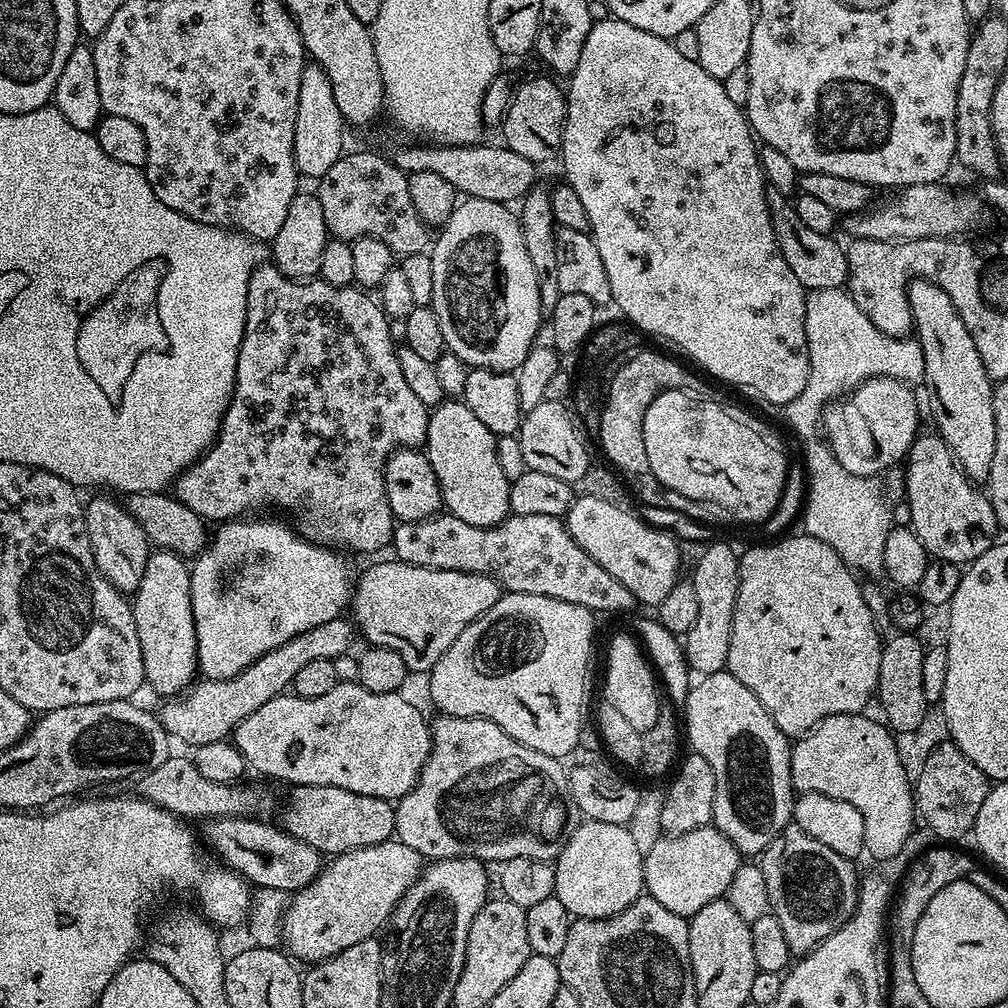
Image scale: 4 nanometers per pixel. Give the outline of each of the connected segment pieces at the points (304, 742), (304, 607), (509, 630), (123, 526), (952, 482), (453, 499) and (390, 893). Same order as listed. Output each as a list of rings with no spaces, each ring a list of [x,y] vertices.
[[[338,682],[334,686],[334,690],[329,690],[327,694],[321,694],[319,698],[302,698],[295,694],[285,694],[270,698],[270,702],[266,702],[266,706],[254,710],[254,714],[250,714],[250,718],[243,720],[234,733],[234,743],[240,752],[244,755],[247,767],[252,768],[256,772],[261,772],[264,776],[273,776],[276,780],[285,780],[288,786],[305,784],[306,786],[338,786],[342,790],[350,790],[354,794],[366,794],[374,798],[382,798],[383,800],[398,801],[416,785],[417,778],[420,777],[422,766],[426,762],[426,758],[432,749],[432,729],[429,721],[424,721],[424,716],[404,697],[400,692],[387,692],[386,694],[378,694],[366,690],[358,682],[341,683]]]
[[[237,518],[221,523],[217,532],[214,532],[214,539],[205,547],[199,556],[191,561],[190,571],[190,598],[192,599],[192,613],[196,623],[196,663],[201,677],[210,680],[225,680],[236,676],[239,672],[245,672],[253,662],[262,658],[270,650],[282,646],[282,642],[290,642],[298,634],[306,630],[314,630],[314,626],[322,626],[322,622],[341,619],[340,612],[349,607],[352,593],[354,591],[354,576],[348,573],[348,564],[339,556],[339,551],[331,547],[315,543],[299,535],[295,527],[287,528],[276,520],[252,520],[256,518]]]
[[[508,592],[501,595],[497,604],[490,606],[490,610],[486,610],[486,614],[482,614],[477,620],[472,620],[470,626],[466,626],[466,630],[462,630],[462,634],[454,638],[450,650],[446,650],[446,654],[442,654],[442,658],[438,658],[431,672],[427,673],[428,696],[432,699],[433,706],[437,708],[435,711],[445,716],[461,716],[462,718],[481,716],[502,726],[502,730],[506,730],[510,738],[547,756],[564,758],[567,752],[575,750],[576,743],[580,740],[580,727],[584,724],[584,691],[588,688],[588,659],[592,656],[592,635],[596,632],[596,624],[592,619],[594,619],[594,613],[591,608],[578,606],[574,602],[562,602],[558,598],[525,592]]]
[[[100,494],[87,501],[84,520],[87,522],[87,536],[91,542],[91,552],[99,572],[118,590],[125,594],[135,593],[145,573],[146,562],[151,553],[151,545],[141,524],[128,512],[123,503],[111,500],[111,495]]]
[[[939,434],[932,436],[917,435],[908,451],[906,465],[908,464],[908,512],[910,514],[910,527],[918,539],[922,542],[928,554],[937,560],[967,566],[981,557],[986,550],[992,548],[996,537],[994,532],[999,529],[997,516],[994,514],[994,506],[991,500],[979,487],[974,486],[973,481],[960,469],[952,452],[946,446],[946,442]]]
[[[446,398],[428,413],[428,429],[423,447],[440,483],[440,499],[443,507],[451,515],[462,518],[462,522],[470,522],[470,526],[492,528],[508,519],[510,515],[512,486],[506,474],[502,474],[502,466],[498,466],[497,439],[490,430],[486,430],[486,425],[474,415],[474,410],[470,410],[470,406],[464,404],[463,399]]]
[[[395,838],[374,846],[362,846],[358,850],[341,852],[339,856],[331,857],[321,867],[314,882],[307,884],[289,899],[282,929],[282,944],[285,944],[283,947],[297,961],[319,962],[334,954],[342,954],[342,950],[355,946],[357,942],[373,939],[377,935],[376,931],[383,924],[385,927],[391,921],[392,911],[398,906],[408,887],[421,874],[421,856],[414,850],[410,850],[410,846]]]

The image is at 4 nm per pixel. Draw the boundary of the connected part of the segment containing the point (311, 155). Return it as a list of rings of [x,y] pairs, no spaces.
[[[305,63],[302,83],[298,86],[298,114],[294,118],[294,162],[301,177],[319,178],[345,155],[344,128],[346,121],[334,102],[334,90],[320,65]]]

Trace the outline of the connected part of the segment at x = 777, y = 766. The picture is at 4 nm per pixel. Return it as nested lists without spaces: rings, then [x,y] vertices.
[[[725,670],[718,674],[701,676],[691,685],[688,699],[682,705],[682,711],[688,715],[688,740],[692,743],[691,751],[695,755],[706,758],[714,770],[716,793],[714,794],[714,810],[712,824],[719,832],[726,834],[730,842],[745,857],[759,857],[783,828],[793,823],[792,801],[792,744],[782,730],[770,718],[766,706],[758,702],[758,698],[738,678]]]

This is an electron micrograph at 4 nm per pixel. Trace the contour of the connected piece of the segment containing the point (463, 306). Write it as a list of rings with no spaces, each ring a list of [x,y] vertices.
[[[464,198],[457,203],[456,207],[448,216],[447,222],[439,229],[440,237],[435,237],[434,245],[431,247],[430,255],[434,266],[434,294],[432,295],[431,308],[438,318],[438,326],[442,326],[442,338],[445,349],[452,351],[462,363],[472,368],[489,368],[492,372],[515,373],[517,367],[524,361],[524,356],[534,347],[532,332],[540,328],[540,316],[542,309],[538,298],[538,277],[532,271],[530,254],[524,252],[524,239],[520,233],[517,221],[508,220],[508,216],[502,210],[499,203],[485,203],[482,198]]]

